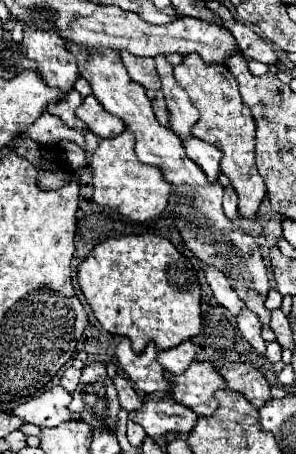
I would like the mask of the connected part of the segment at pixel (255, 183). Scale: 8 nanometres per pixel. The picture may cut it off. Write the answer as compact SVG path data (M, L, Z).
M191 53L183 57L183 63L175 67L175 79L201 113L199 123L193 127L193 135L223 151L221 171L229 177L235 193L239 195L239 213L245 219L253 217L265 197L265 183L255 165L255 121L249 107L241 101L235 77L227 67L203 65L203 59Z

